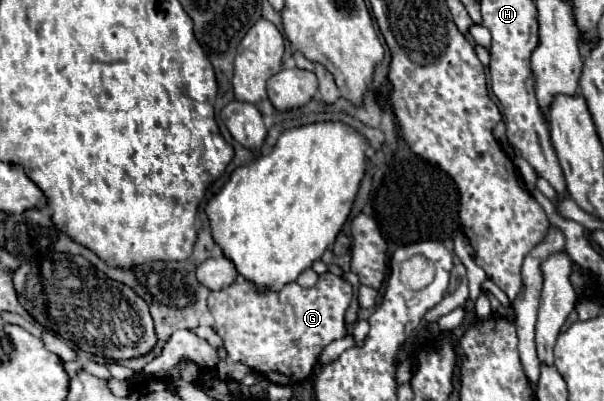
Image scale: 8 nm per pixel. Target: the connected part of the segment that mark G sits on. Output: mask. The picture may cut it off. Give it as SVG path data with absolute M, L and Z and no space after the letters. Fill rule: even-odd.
M327 271L319 275L317 285L309 289L289 283L279 293L257 293L251 283L237 277L227 289L209 293L207 303L215 323L219 323L219 333L225 339L225 349L231 361L249 365L271 383L293 385L313 375L325 345L347 335L343 317L351 297L351 285ZM233 287L239 287L235 297Z

